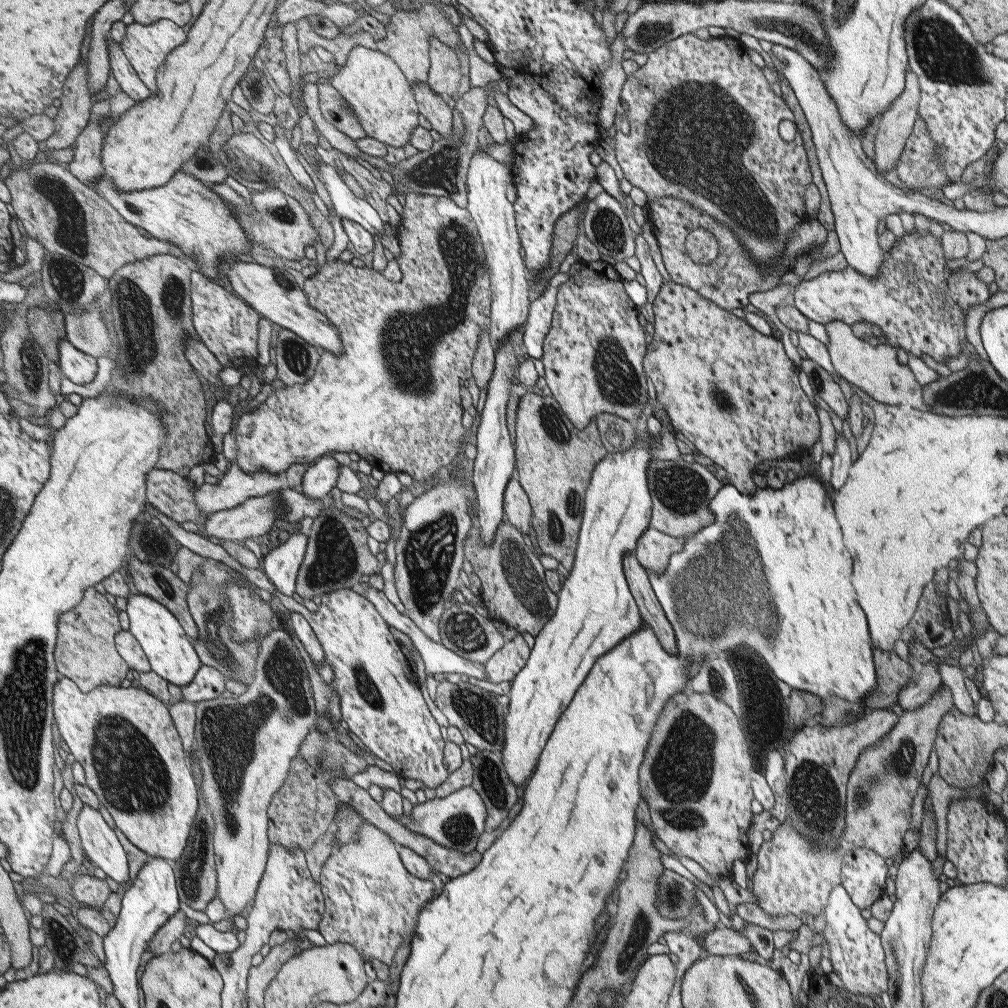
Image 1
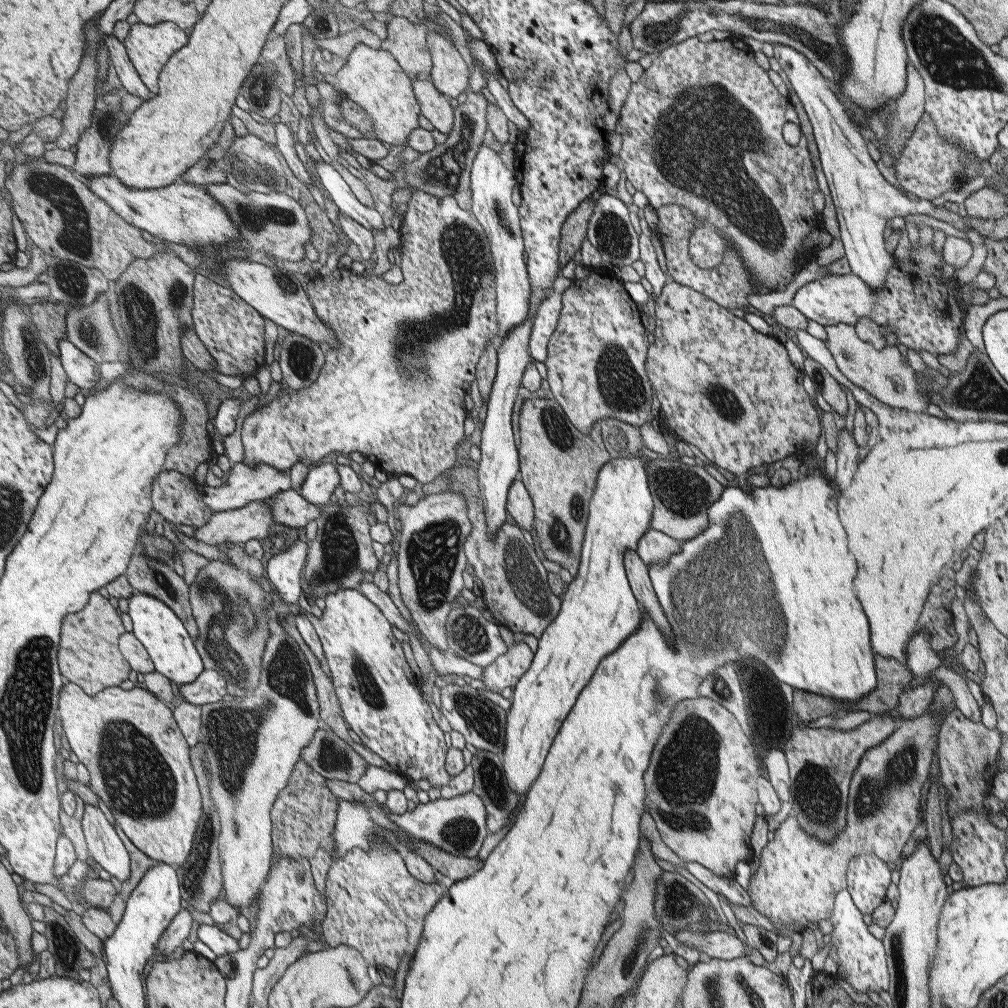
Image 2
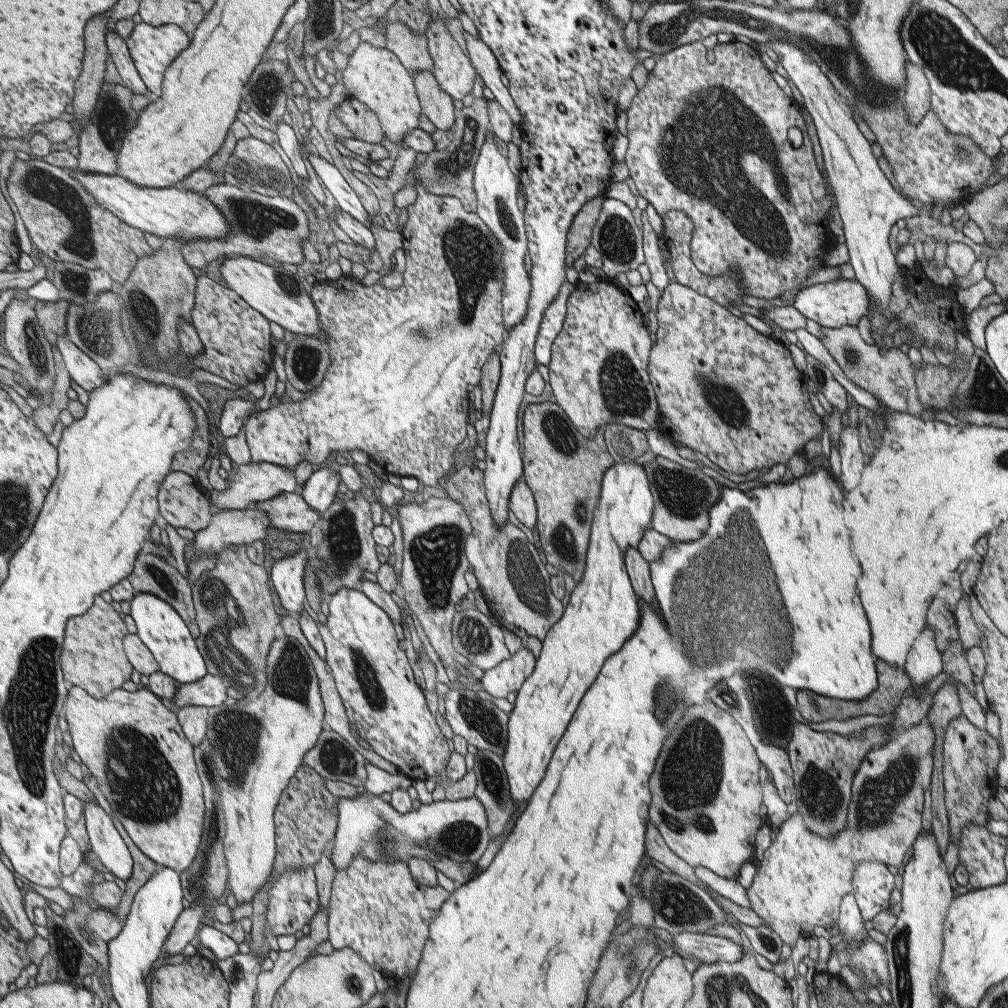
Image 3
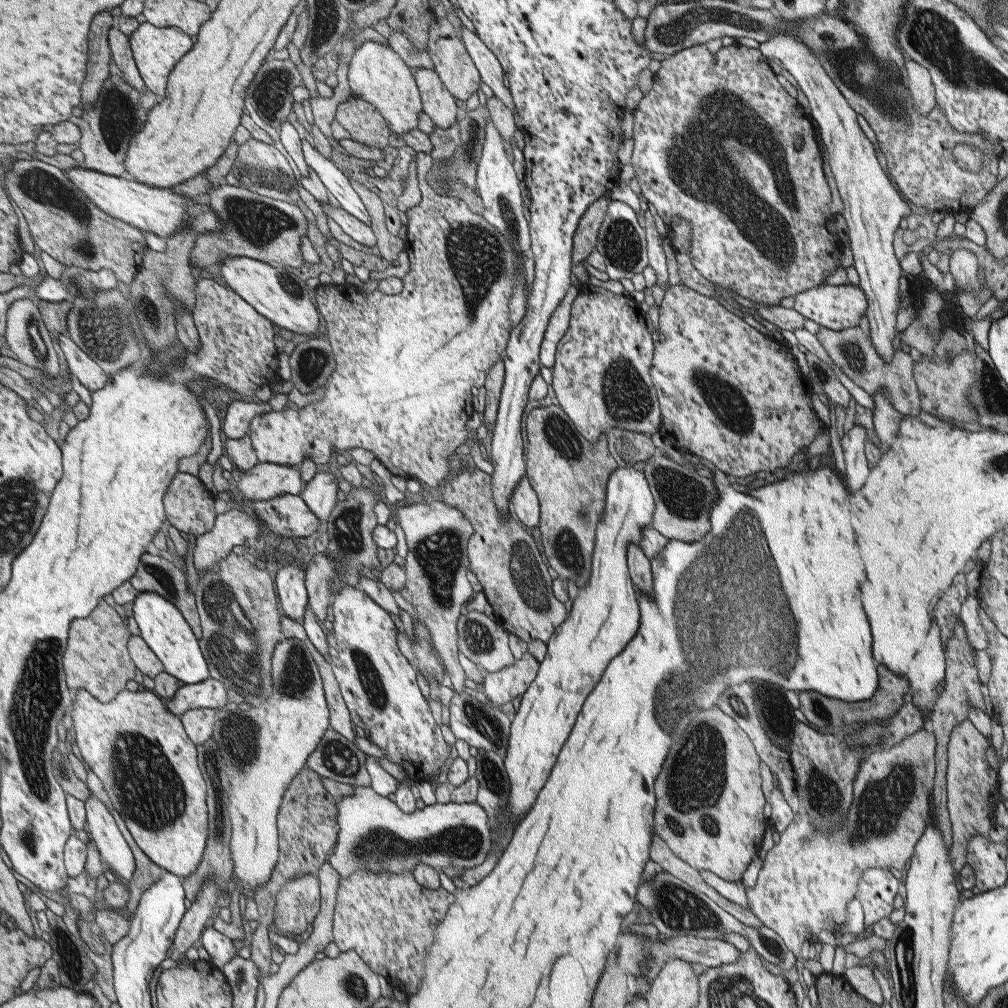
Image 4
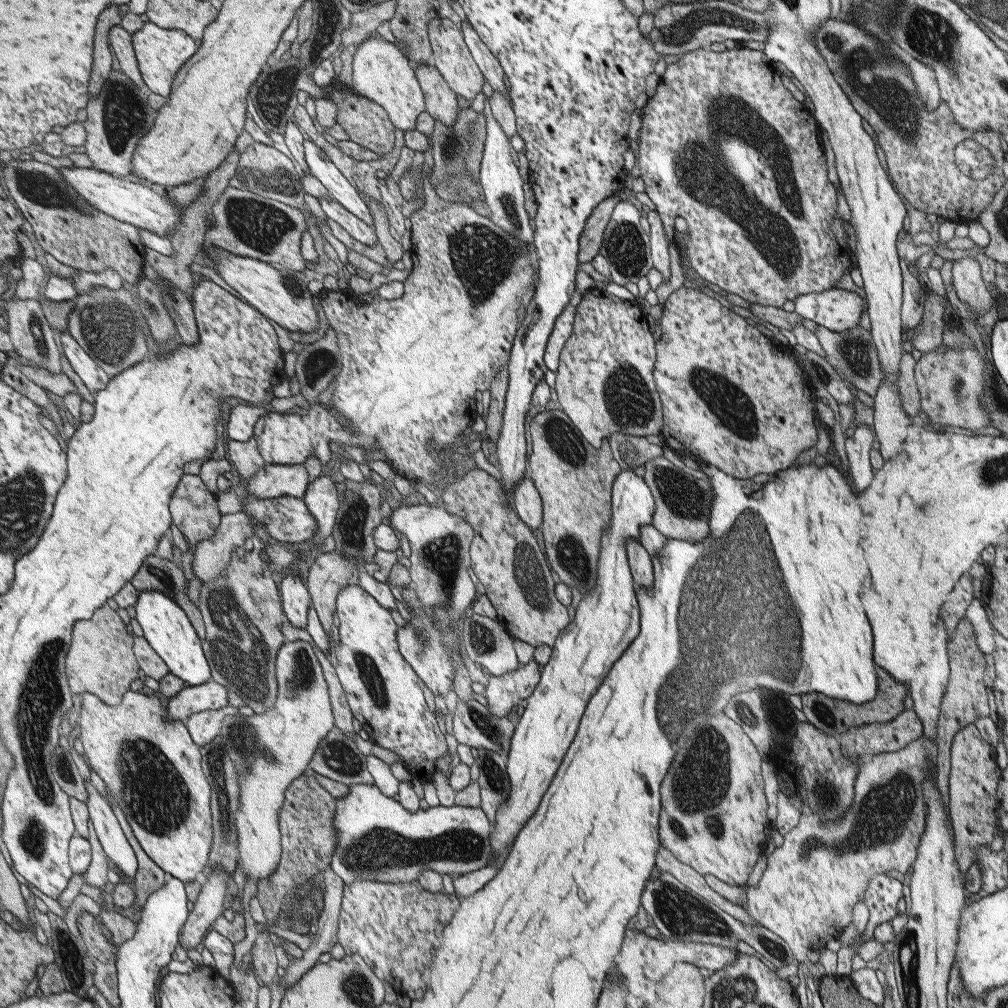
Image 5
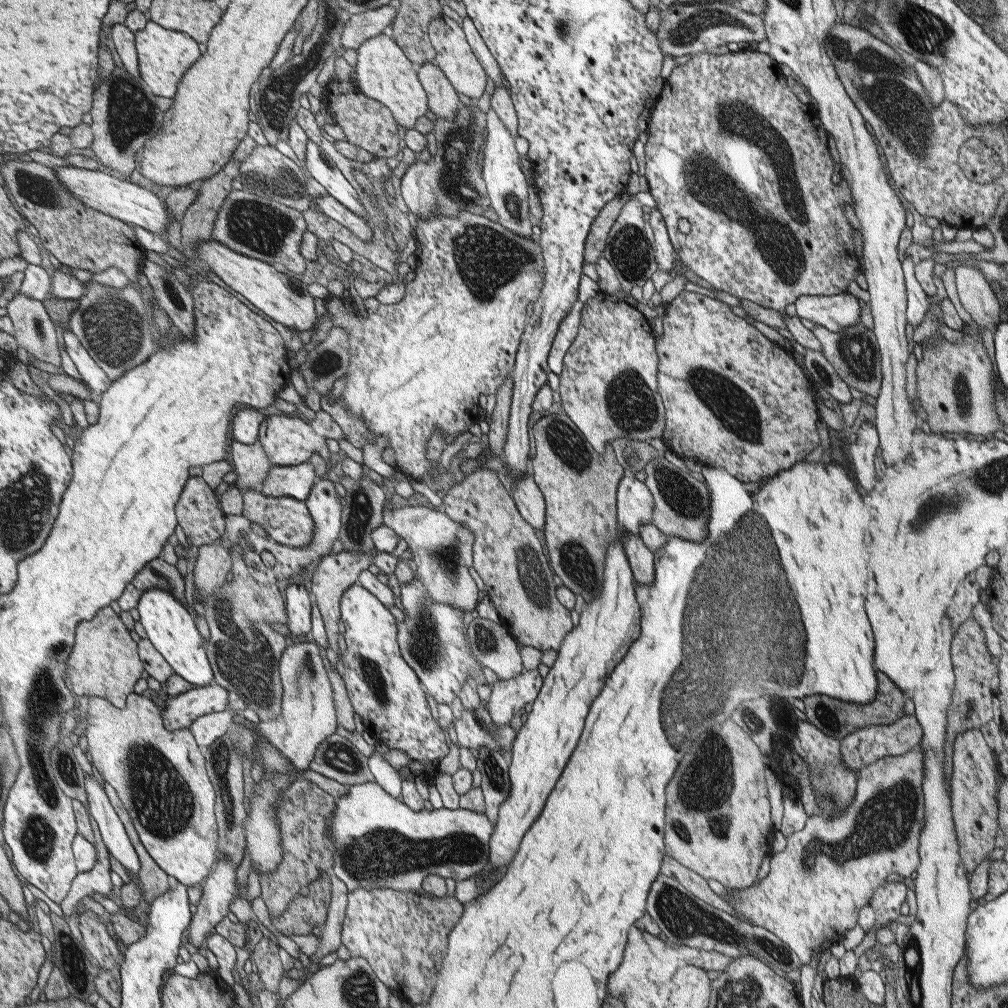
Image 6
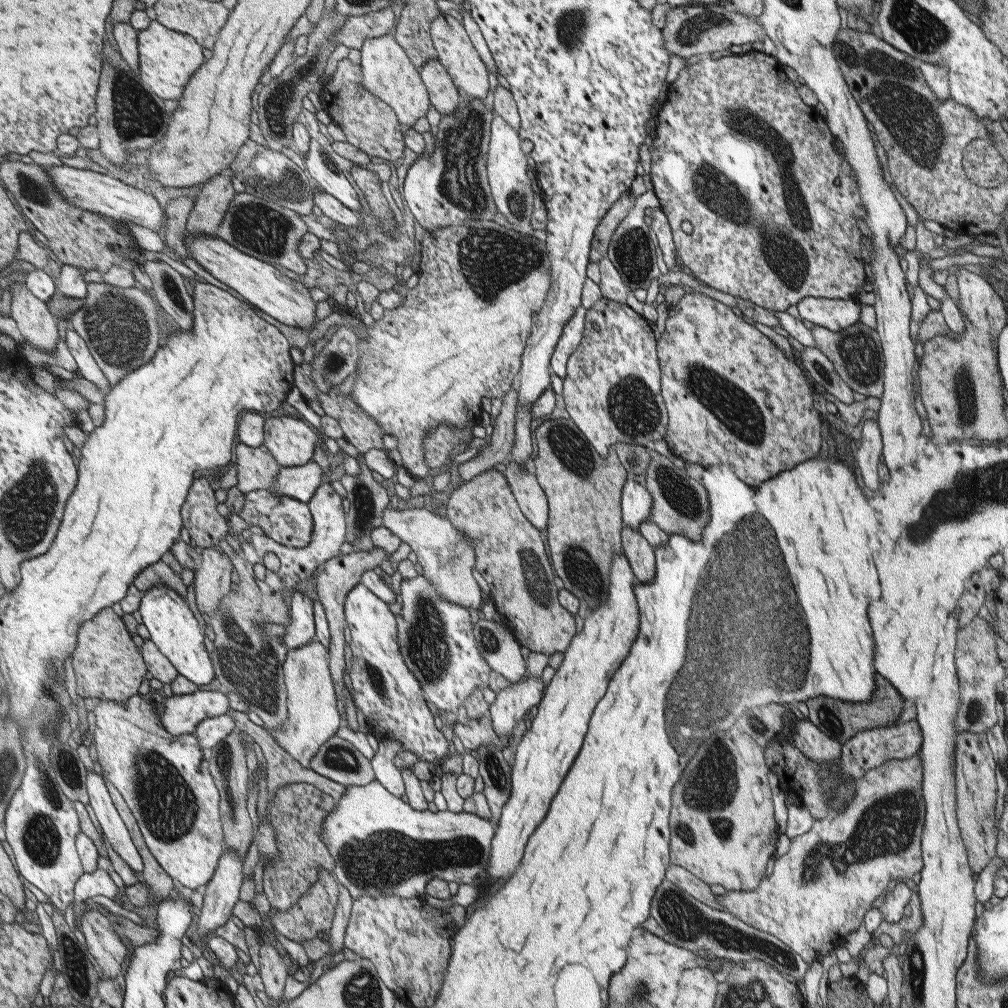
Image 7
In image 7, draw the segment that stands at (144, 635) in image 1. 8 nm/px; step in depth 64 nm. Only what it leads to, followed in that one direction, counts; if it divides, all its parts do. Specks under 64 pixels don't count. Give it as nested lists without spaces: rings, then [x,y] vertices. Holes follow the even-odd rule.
[[[166,584],[154,587],[146,592],[142,601],[140,612],[143,623],[151,631],[152,641],[161,648],[162,652],[174,662],[181,674],[196,682],[196,684],[210,684],[216,680],[216,670],[208,652],[207,634],[204,634],[204,626],[200,626],[200,620],[194,616],[194,610],[186,602],[184,595]]]

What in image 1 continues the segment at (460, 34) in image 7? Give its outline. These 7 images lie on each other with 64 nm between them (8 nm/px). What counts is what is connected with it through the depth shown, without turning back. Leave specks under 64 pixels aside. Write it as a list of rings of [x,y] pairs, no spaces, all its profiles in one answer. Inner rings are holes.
[[[431,38],[429,45],[430,70],[426,84],[436,95],[457,93],[463,74],[455,51]]]

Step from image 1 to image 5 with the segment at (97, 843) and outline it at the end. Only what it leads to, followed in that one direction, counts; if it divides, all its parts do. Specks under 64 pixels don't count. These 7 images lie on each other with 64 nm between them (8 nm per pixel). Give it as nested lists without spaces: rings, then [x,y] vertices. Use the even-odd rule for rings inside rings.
[[[87,782],[90,798],[87,802],[91,810],[92,825],[108,852],[110,859],[124,875],[135,878],[140,870],[140,862],[134,845],[130,842],[113,804],[102,796],[92,782]]]

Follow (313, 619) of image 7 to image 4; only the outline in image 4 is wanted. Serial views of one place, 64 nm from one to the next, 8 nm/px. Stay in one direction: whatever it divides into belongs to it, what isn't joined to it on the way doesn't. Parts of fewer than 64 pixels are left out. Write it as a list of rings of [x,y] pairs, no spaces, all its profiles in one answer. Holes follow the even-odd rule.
[[[298,562],[286,564],[278,571],[276,583],[286,614],[294,619],[306,620],[306,613],[311,606],[307,570]]]

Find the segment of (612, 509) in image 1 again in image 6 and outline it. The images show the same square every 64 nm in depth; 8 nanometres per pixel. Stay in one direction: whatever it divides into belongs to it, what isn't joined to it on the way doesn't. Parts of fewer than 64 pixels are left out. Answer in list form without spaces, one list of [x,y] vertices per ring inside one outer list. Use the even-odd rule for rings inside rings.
[[[626,473],[620,479],[617,490],[617,524],[620,532],[606,551],[602,591],[598,597],[586,602],[582,613],[577,615],[578,626],[565,637],[562,648],[557,650],[558,657],[543,679],[538,698],[532,701],[532,710],[518,730],[512,752],[509,753],[508,775],[512,787],[508,798],[500,805],[495,821],[497,830],[490,843],[492,871],[506,866],[508,869],[510,861],[518,854],[526,831],[542,813],[546,798],[562,775],[582,735],[592,701],[598,698],[614,667],[625,658],[632,643],[641,636],[641,606],[638,606],[637,596],[634,596],[634,578],[620,538],[626,532],[639,535],[640,526],[652,522],[655,508],[656,501],[650,489],[634,474]]]

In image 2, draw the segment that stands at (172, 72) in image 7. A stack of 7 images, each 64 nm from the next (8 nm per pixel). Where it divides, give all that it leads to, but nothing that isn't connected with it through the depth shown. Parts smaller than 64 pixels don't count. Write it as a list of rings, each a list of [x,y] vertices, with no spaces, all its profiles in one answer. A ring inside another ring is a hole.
[[[162,22],[158,25],[138,23],[135,24],[130,35],[125,41],[131,60],[134,62],[136,69],[144,83],[158,95],[161,92],[161,75],[162,71],[173,59],[176,52],[182,51],[182,48],[191,43],[191,32],[174,22]]]

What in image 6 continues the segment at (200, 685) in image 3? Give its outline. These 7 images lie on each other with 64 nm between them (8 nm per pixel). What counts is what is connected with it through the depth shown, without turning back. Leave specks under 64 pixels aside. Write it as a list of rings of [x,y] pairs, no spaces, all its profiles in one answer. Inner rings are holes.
[[[217,682],[216,685],[196,686],[184,694],[169,696],[165,710],[166,726],[174,731],[190,729],[198,717],[226,711],[230,707],[229,688]]]

